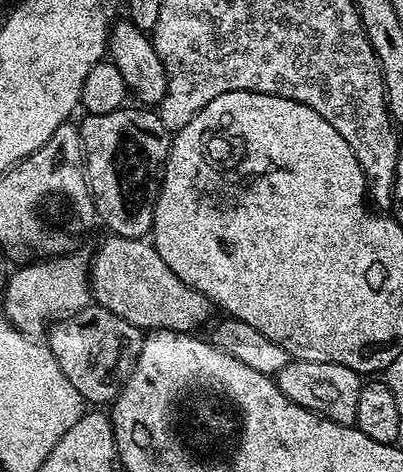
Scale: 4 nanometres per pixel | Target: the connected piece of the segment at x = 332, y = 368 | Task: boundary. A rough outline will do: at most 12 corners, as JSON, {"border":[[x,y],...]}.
{"border":[[291,359],[278,390],[319,417],[354,425],[363,374]]}

